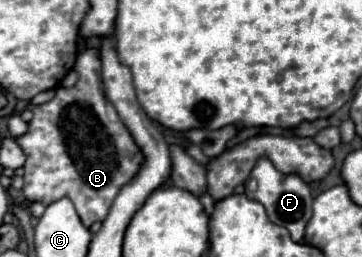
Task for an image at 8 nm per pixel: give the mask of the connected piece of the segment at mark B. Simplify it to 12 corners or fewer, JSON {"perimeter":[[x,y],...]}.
{"perimeter":[[99,50],[77,86],[33,106],[17,144],[25,198],[67,196],[105,220],[143,158],[103,92]]}

